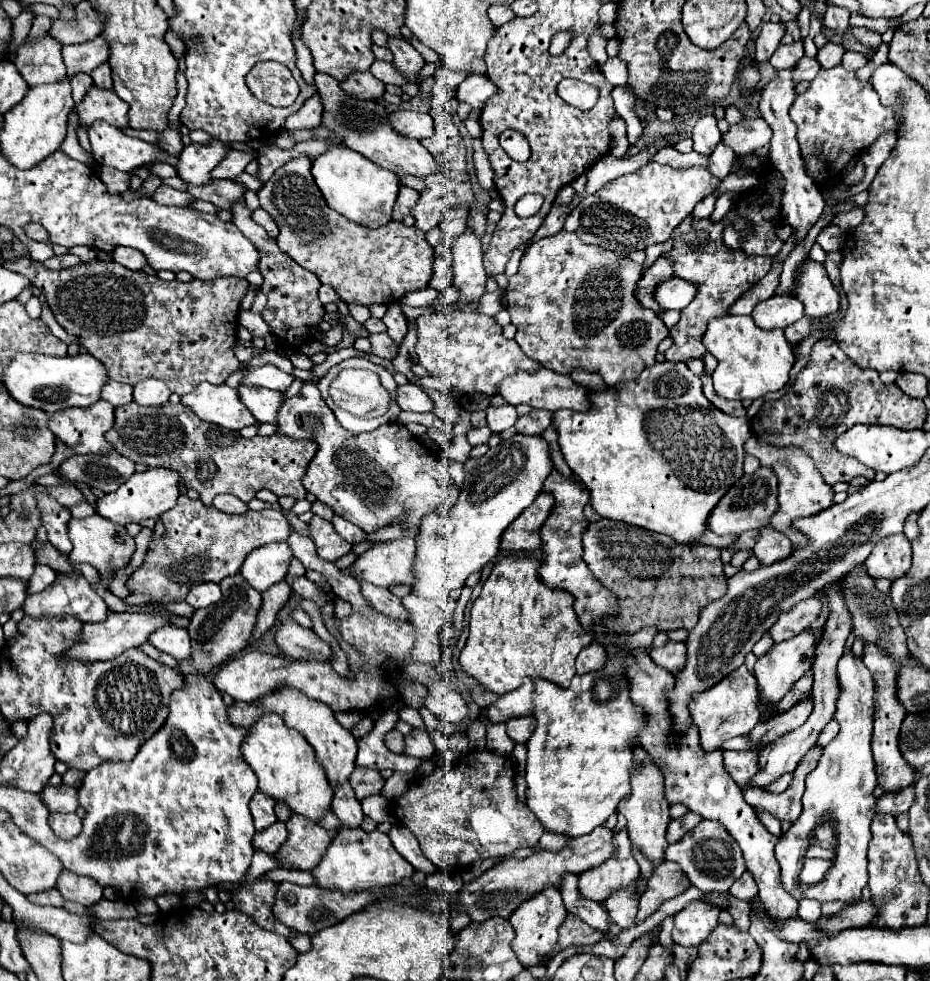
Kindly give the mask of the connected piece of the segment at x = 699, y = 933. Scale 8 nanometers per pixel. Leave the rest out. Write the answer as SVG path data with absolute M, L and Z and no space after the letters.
M691 901L681 913L675 915L675 927L671 933L673 943L683 947L699 947L717 927L719 913L721 911L707 907L707 903Z

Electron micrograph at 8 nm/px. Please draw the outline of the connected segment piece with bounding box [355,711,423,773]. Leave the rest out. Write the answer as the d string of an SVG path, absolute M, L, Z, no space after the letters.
M393 711L383 713L379 717L379 721L375 723L373 731L359 739L359 753L357 753L357 761L355 761L357 765L371 767L377 771L391 769L391 771L401 771L401 773L413 773L423 763L423 759L395 755L395 753L387 751L387 747L383 745L383 735L395 727L397 719L399 719L399 715Z

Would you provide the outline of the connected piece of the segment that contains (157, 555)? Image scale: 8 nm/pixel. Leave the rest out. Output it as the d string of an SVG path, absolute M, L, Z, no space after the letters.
M187 495L177 499L177 505L161 515L165 535L157 541L149 541L149 549L143 565L127 579L131 593L147 593L155 603L183 601L187 591L201 581L219 583L227 575L235 575L245 555L269 543L287 541L291 527L281 511L245 511L241 515L229 515L217 507L205 507L201 499L193 501Z

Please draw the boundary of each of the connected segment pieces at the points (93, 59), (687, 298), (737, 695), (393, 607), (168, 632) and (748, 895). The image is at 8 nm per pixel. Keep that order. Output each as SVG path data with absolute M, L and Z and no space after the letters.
M97 35L93 41L79 45L65 45L61 49L63 63L67 67L67 75L75 75L79 71L91 73L95 67L109 59L109 43L103 35Z
M679 277L661 283L655 291L659 305L665 309L685 309L695 299L695 295L697 295L695 283Z
M745 665L735 669L735 673L727 675L727 679L719 681L711 691L703 691L703 695L697 695L689 703L689 711L693 717L693 723L699 729L701 735L701 747L705 751L715 751L715 747L721 747L723 741L747 735L757 723L759 723L759 707L757 707L757 687L755 677L747 671Z
M361 583L361 591L363 595L367 595L367 601L383 615L391 617L391 619L401 619L401 621L409 621L409 611L403 607L401 599L393 593L389 593L387 589L381 587L371 587L369 583Z
M171 625L161 627L155 633L151 633L149 643L155 649L175 659L187 659L187 655L191 655L191 643L189 643L187 629L181 629L181 627L171 627Z
M745 871L729 889L731 893L735 893L737 899L753 899L757 895L757 883L753 879L753 875L749 871Z

